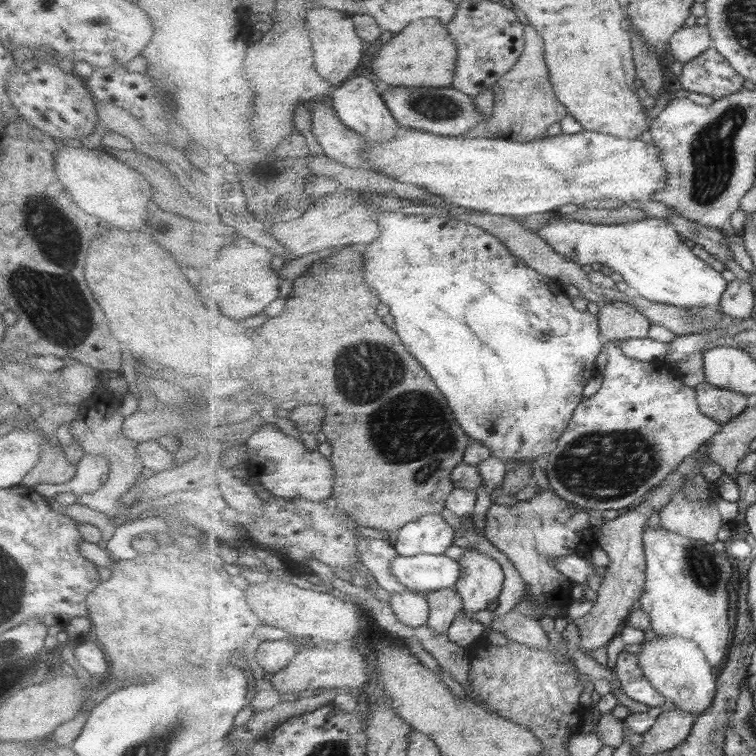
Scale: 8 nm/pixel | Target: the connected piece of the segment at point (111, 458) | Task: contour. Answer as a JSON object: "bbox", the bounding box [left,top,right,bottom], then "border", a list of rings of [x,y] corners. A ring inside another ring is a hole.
{"bbox":[68,388,141,517],"border":[[[96,388],[94,392],[85,400],[81,400],[74,407],[75,416],[68,423],[68,432],[71,434],[71,440],[77,441],[83,452],[91,455],[103,455],[107,459],[107,470],[109,471],[107,480],[97,490],[91,494],[83,494],[76,497],[78,504],[85,505],[97,512],[102,512],[107,517],[117,517],[123,514],[126,510],[126,505],[123,505],[119,498],[125,492],[131,491],[135,484],[135,480],[140,477],[141,459],[137,457],[135,446],[138,442],[129,439],[121,433],[121,422],[123,416],[118,408],[121,406],[121,401],[114,398],[111,392],[105,392],[103,388]]]}

